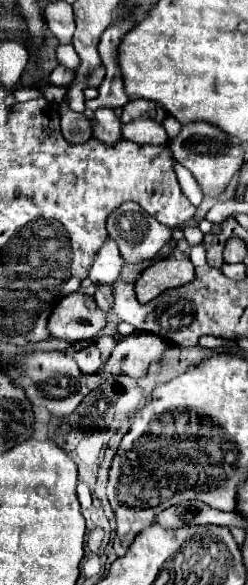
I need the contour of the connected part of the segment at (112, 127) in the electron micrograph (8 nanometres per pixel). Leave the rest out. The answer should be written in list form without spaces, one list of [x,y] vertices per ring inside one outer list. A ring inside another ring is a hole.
[[[97,109],[93,119],[93,137],[105,145],[121,141],[121,121],[111,109]]]

